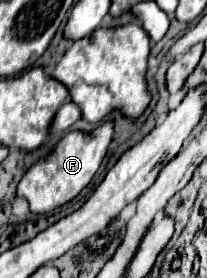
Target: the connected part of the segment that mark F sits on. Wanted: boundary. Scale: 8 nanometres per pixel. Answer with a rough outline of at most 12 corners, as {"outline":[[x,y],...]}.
{"outline":[[68,132],[20,180],[30,212],[76,198],[98,172],[114,134]]}

